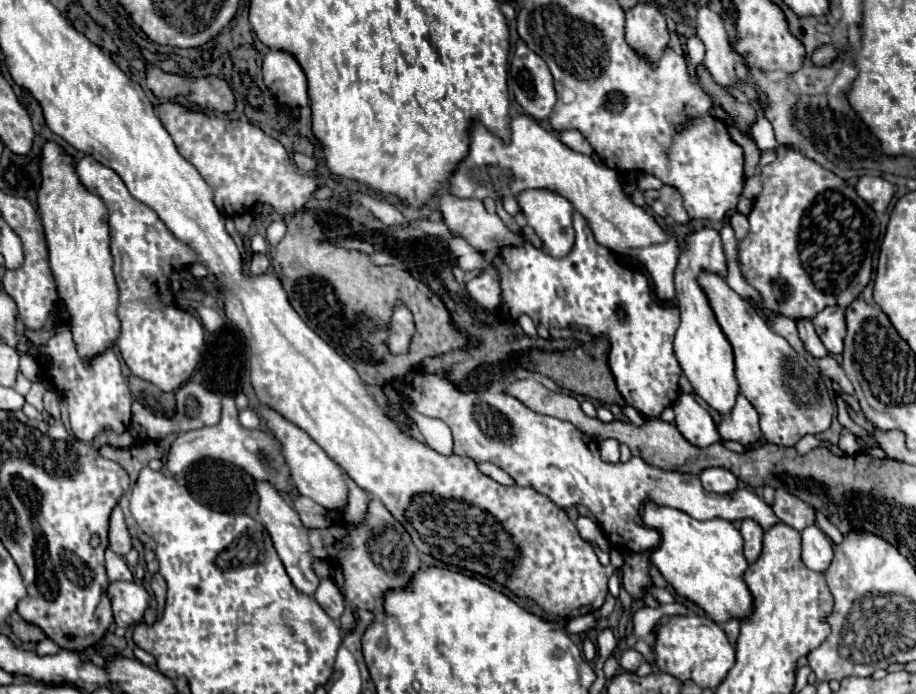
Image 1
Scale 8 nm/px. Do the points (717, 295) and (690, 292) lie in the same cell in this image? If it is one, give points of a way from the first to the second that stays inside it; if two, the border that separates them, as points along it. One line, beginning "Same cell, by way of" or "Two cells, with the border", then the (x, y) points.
Two cells, with the border (725, 277), (711, 271), (702, 271), (697, 276), (696, 281), (704, 290), (708, 303), (718, 320), (718, 325), (722, 328), (732, 348)

